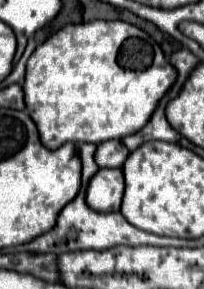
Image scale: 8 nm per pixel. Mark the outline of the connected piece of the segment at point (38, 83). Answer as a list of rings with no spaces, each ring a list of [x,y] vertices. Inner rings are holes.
[[[92,20],[82,24],[66,24],[40,44],[26,64],[24,102],[34,120],[40,142],[48,150],[60,148],[64,142],[104,142],[136,134],[150,120],[158,100],[174,84],[176,70],[164,60],[156,46],[140,28],[122,20]]]

